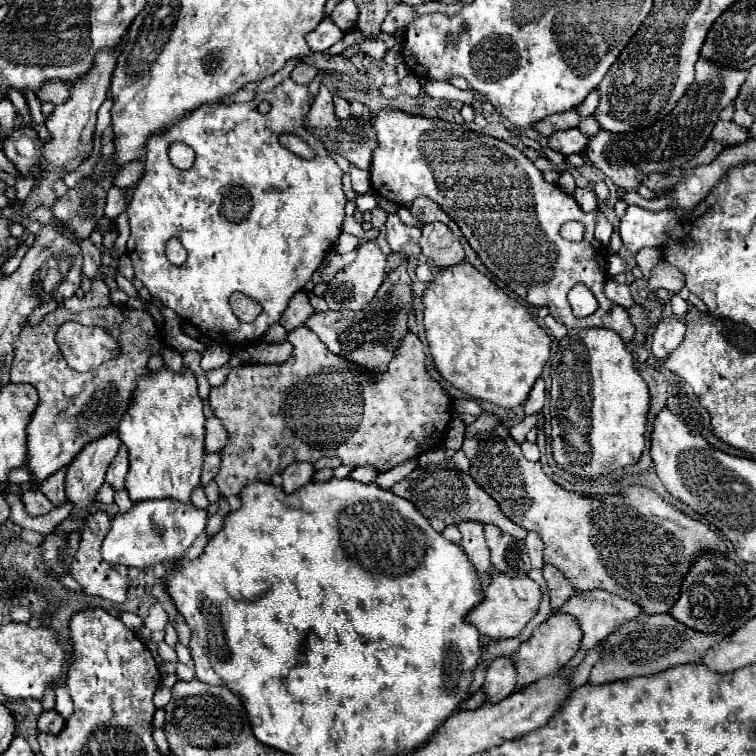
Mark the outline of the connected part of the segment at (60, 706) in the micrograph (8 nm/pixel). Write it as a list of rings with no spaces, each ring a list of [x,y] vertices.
[[[57,686],[57,704],[55,704],[55,710],[63,718],[69,718],[71,712],[73,712],[73,702],[71,702],[71,696],[69,696],[65,686]]]

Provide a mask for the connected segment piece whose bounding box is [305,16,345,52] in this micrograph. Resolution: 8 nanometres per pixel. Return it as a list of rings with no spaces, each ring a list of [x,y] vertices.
[[[325,16],[323,22],[321,22],[313,32],[309,32],[309,34],[305,36],[305,40],[307,40],[307,44],[309,44],[309,48],[311,48],[313,52],[325,52],[325,50],[329,50],[333,44],[337,44],[339,40],[343,40],[343,36],[345,36],[345,34],[331,22],[331,18]]]

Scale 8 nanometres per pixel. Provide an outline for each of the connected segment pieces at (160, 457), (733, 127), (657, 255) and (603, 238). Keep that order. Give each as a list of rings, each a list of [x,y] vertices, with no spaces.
[[[163,366],[137,380],[131,408],[119,424],[119,438],[127,446],[131,462],[125,482],[131,500],[175,498],[179,502],[189,502],[191,492],[201,486],[199,476],[205,456],[203,436],[203,400],[197,394],[197,378],[189,368],[173,372]]]
[[[719,120],[715,124],[715,128],[713,128],[711,138],[719,140],[719,142],[725,142],[725,144],[739,144],[739,142],[747,140],[747,130],[739,128],[735,122],[723,122],[723,120]]]
[[[644,248],[635,255],[637,266],[645,278],[649,278],[651,270],[663,257],[662,254],[663,252],[659,248]]]
[[[599,216],[597,224],[595,224],[595,238],[597,238],[603,246],[607,246],[607,244],[609,244],[609,238],[611,238],[611,232],[613,232],[613,226],[607,222],[605,216]]]

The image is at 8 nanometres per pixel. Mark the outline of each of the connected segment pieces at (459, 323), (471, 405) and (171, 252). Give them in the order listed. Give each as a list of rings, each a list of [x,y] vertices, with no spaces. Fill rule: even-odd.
[[[461,262],[461,264],[457,264],[457,266],[439,270],[439,274],[429,282],[429,286],[427,286],[425,292],[423,292],[423,306],[425,306],[425,308],[423,308],[425,340],[427,340],[427,344],[429,344],[429,352],[431,352],[431,358],[433,358],[433,366],[435,366],[435,370],[441,374],[441,378],[445,378],[451,386],[455,386],[457,390],[465,392],[467,396],[471,396],[471,398],[475,398],[475,400],[493,402],[493,404],[497,404],[497,406],[501,406],[501,408],[515,408],[515,406],[519,406],[519,404],[523,404],[523,402],[527,400],[527,394],[531,392],[535,380],[537,380],[537,378],[541,376],[541,372],[543,372],[545,362],[547,362],[549,356],[551,356],[551,338],[549,338],[547,332],[533,320],[533,316],[529,314],[529,310],[527,310],[523,304],[519,304],[517,300],[509,298],[503,290],[495,288],[493,282],[491,282],[487,276],[483,276],[479,270],[475,270],[469,262]]]
[[[465,398],[455,400],[455,402],[453,402],[453,406],[455,406],[455,412],[459,412],[459,414],[481,416],[481,414],[485,412],[485,410],[479,406],[479,402],[475,402],[475,400],[465,400]]]
[[[177,238],[167,241],[165,253],[168,260],[174,265],[181,265],[187,259],[187,251]]]

